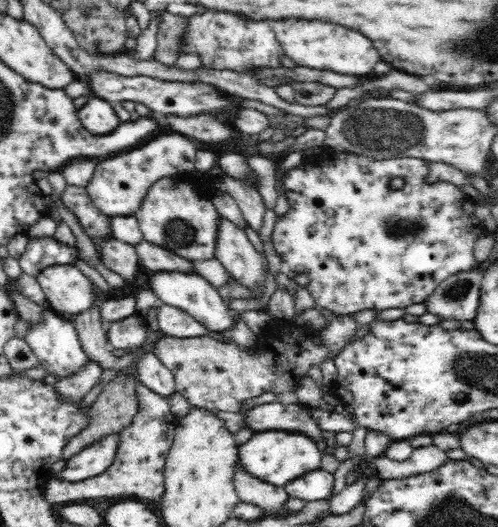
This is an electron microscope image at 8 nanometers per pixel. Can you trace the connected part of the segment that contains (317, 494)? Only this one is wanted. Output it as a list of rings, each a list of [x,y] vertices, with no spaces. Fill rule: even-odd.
[[[321,469],[310,471],[297,479],[286,483],[282,488],[290,495],[302,501],[328,499],[333,493],[334,475]]]

